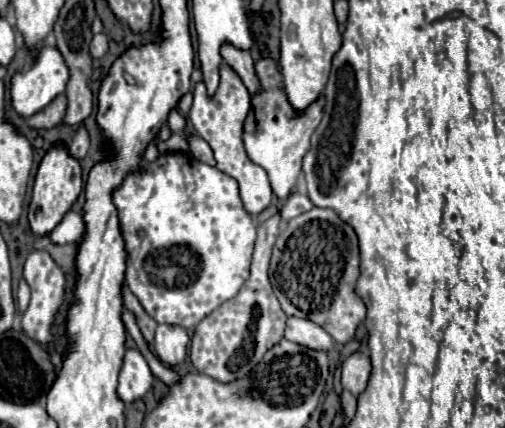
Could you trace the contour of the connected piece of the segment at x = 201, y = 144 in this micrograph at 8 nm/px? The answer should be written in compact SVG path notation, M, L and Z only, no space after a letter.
M194 136L194 138L190 138L188 142L190 142L190 152L192 152L198 160L204 160L204 164L212 164L212 166L216 166L216 162L214 162L214 154L212 154L212 148L208 146L206 140Z

